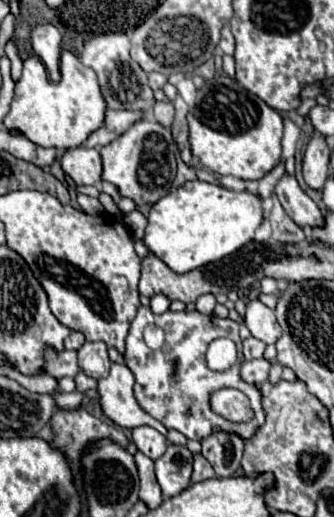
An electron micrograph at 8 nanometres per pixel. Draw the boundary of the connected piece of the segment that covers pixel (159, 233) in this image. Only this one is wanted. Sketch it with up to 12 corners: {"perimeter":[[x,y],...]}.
{"perimeter":[[195,180],[151,206],[143,242],[195,270],[251,242],[263,200]]}

